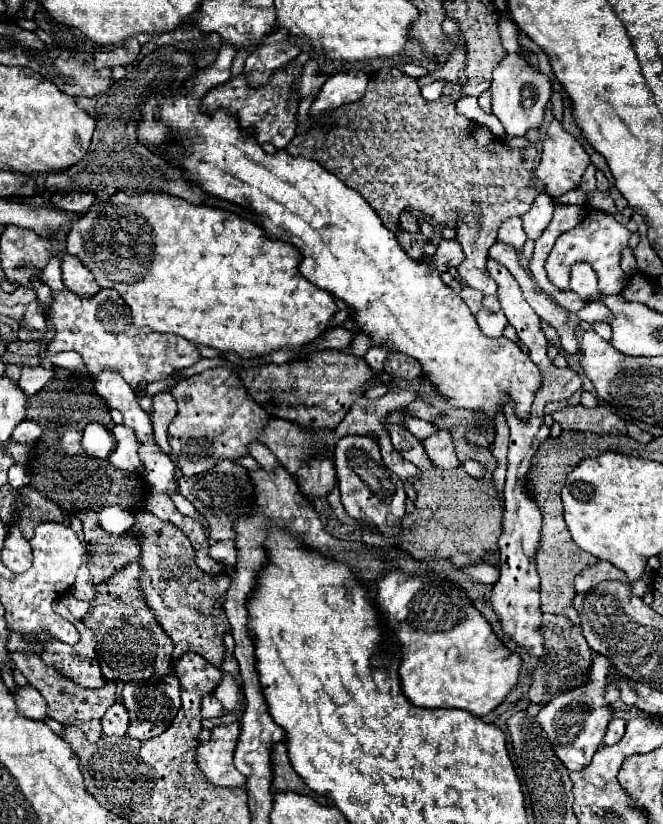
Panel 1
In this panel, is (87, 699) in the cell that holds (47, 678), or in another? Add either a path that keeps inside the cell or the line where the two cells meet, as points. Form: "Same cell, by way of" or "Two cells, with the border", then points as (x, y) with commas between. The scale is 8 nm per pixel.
Same cell, by way of (91, 696)

